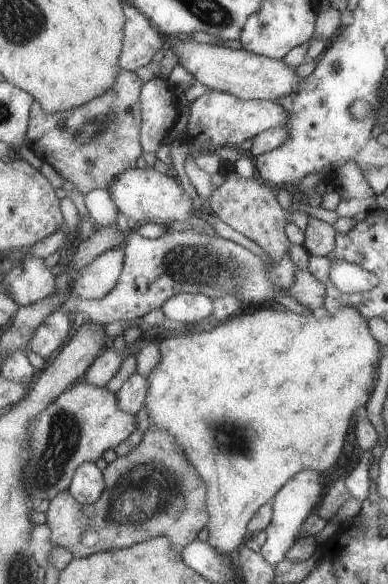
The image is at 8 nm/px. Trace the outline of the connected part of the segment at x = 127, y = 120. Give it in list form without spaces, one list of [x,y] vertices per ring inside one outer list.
[[[122,69],[118,72],[117,82],[113,88],[80,107],[63,112],[46,113],[41,108],[40,102],[34,100],[23,145],[31,148],[37,156],[53,166],[65,180],[70,180],[83,196],[95,189],[108,190],[123,171],[135,169],[137,158],[141,156],[141,152],[144,152],[141,150],[142,144],[139,144],[139,130],[142,128],[141,110],[137,108],[137,104],[142,104],[141,84],[143,82],[139,80],[135,71]]]

